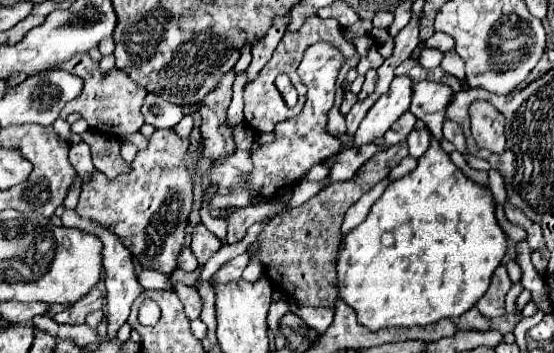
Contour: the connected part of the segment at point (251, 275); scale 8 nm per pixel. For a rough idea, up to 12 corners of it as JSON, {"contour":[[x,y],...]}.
{"contour":[[257,257],[249,259],[243,271],[245,281],[257,281],[263,275],[263,265]]}

